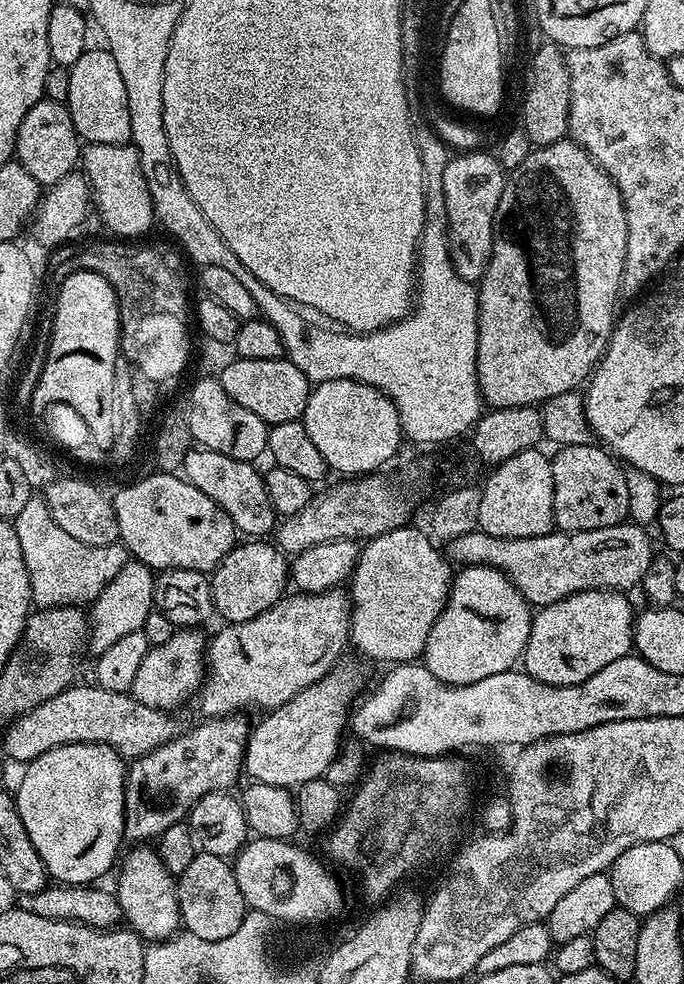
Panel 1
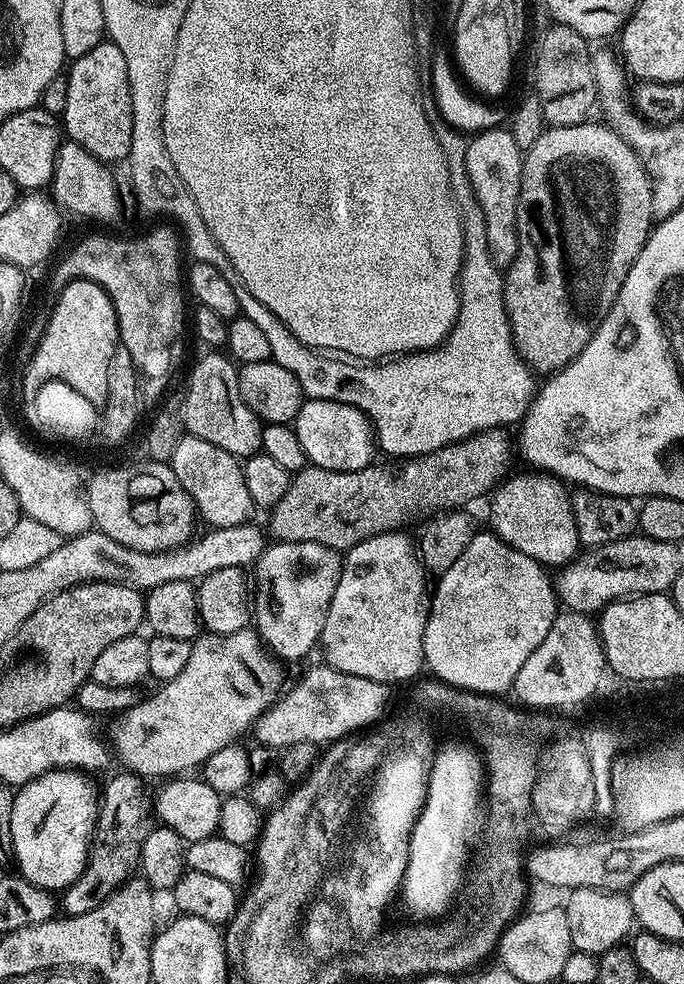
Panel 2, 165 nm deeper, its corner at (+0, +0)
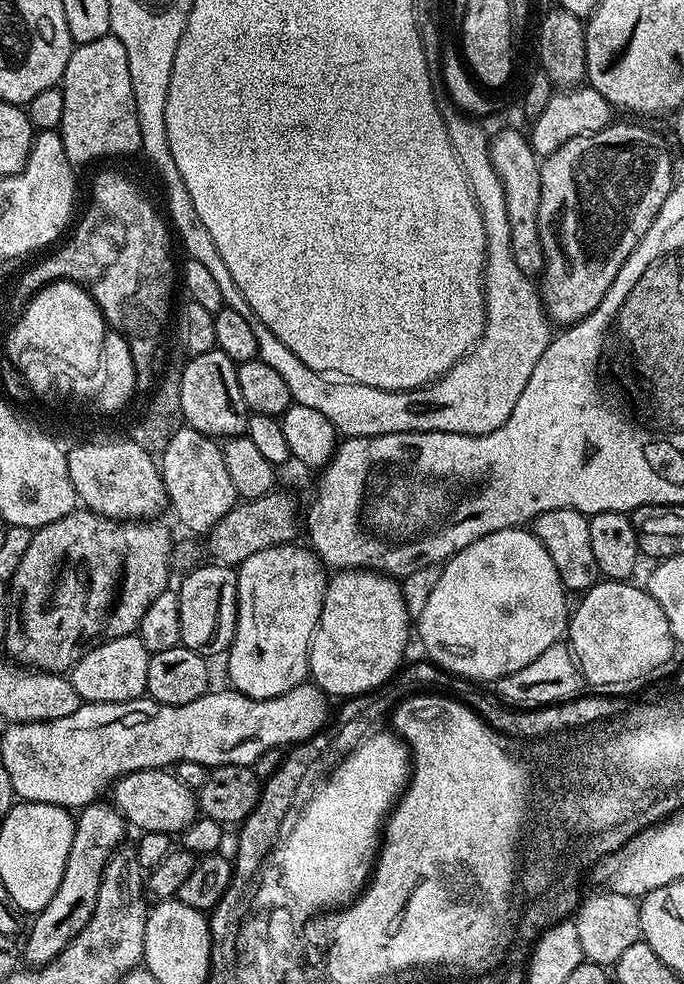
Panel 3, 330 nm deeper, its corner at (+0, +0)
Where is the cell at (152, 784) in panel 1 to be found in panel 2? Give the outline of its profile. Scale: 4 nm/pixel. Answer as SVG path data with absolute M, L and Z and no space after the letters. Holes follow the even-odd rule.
M120 770L102 788L100 817L96 819L96 832L92 835L88 862L81 876L62 892L62 908L67 915L77 916L94 910L127 880L133 879L139 869L142 842L146 842L146 834L154 826L154 804L144 784L145 781L136 773Z

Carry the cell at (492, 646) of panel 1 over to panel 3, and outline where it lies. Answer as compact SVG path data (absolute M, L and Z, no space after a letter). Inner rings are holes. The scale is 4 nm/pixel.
M524 526L503 528L478 538L440 568L438 586L434 586L426 610L422 610L418 617L420 640L428 651L427 659L439 665L445 673L472 682L495 682L522 670L522 666L530 666L538 654L561 643L570 619L570 600L568 604L567 598L552 555L546 546L542 546L535 531Z

